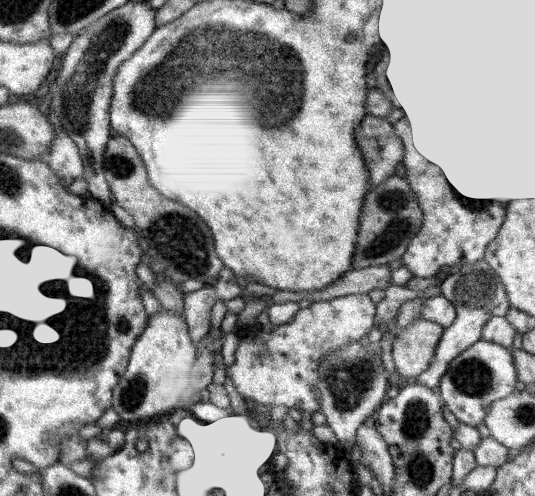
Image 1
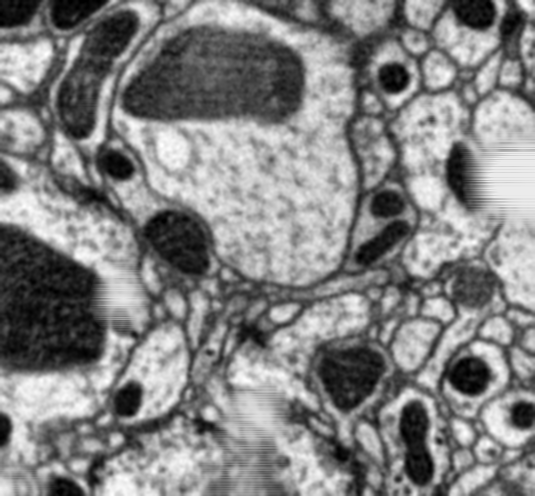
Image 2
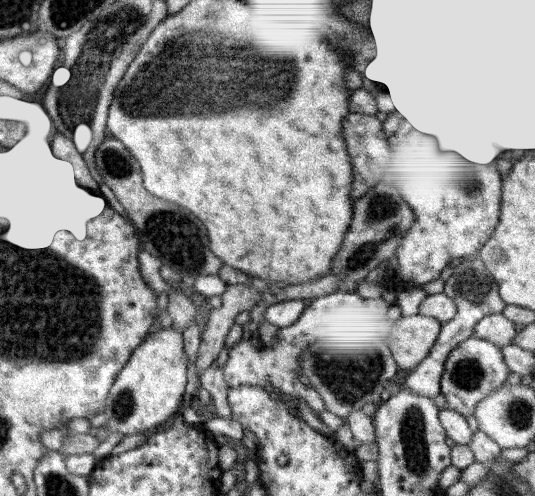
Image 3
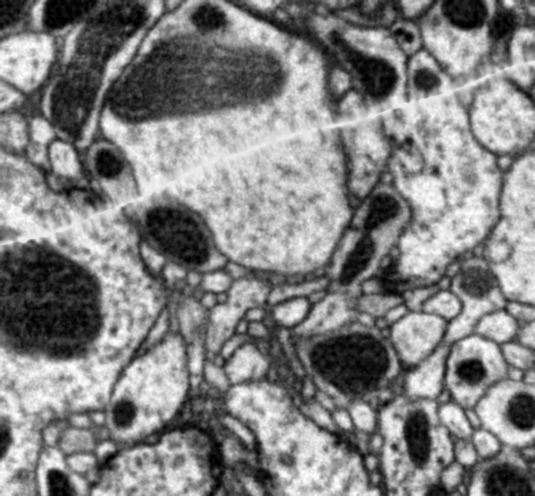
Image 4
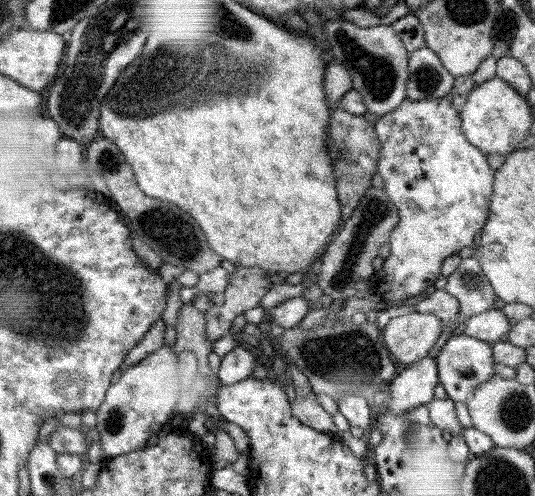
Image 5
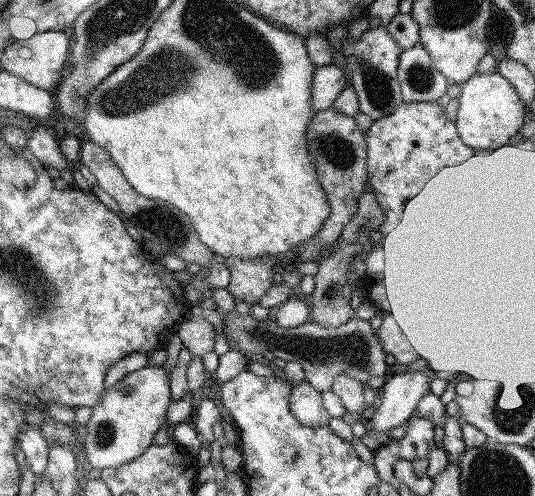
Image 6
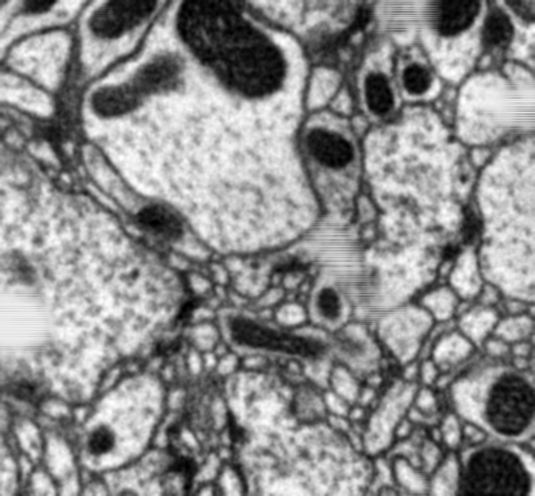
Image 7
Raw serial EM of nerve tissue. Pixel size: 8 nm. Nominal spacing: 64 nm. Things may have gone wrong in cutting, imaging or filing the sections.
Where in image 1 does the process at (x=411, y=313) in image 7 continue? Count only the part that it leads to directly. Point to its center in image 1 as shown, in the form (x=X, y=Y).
(x=413, y=347)

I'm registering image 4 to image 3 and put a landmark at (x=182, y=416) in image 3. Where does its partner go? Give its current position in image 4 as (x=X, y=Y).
(x=187, y=415)

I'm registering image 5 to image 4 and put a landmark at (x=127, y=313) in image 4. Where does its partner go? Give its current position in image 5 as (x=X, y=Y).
(x=122, y=314)

